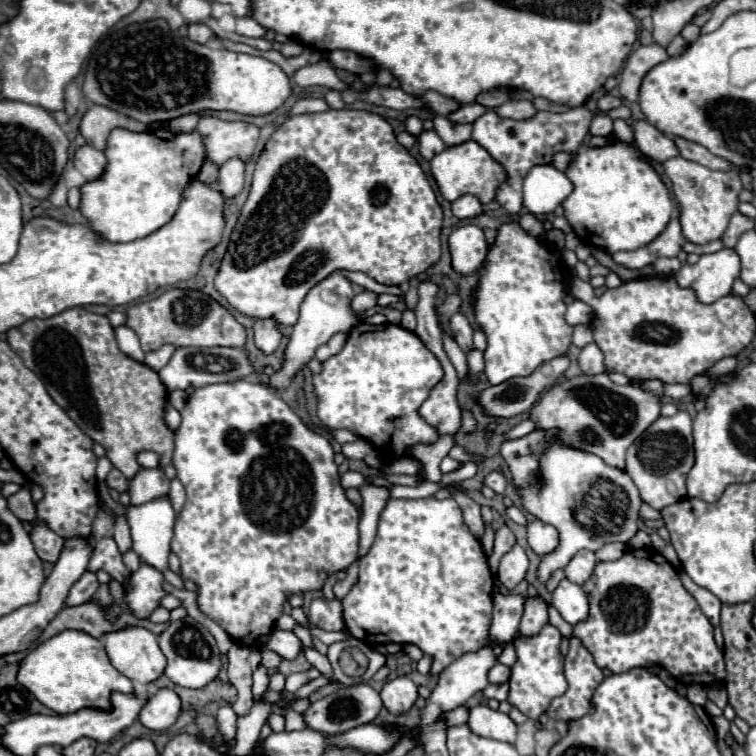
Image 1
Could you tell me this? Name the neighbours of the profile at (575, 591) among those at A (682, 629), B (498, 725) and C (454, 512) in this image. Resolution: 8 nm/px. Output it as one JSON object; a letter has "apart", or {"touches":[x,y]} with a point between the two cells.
{"A":{"touches":[588,605]},"B":"apart","C":"apart"}

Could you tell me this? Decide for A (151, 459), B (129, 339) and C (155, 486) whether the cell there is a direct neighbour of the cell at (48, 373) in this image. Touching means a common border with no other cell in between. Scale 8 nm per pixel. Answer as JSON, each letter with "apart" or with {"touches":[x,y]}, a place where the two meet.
{"A":{"touches":[147,450]},"B":{"touches":[122,350]},"C":{"touches":[135,473]}}

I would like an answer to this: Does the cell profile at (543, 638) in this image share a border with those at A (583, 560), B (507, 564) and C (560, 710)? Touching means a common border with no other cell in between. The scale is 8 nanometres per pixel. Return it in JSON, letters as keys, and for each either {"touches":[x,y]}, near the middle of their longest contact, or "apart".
{"A":"apart","B":"apart","C":{"touches":[566,686]}}

